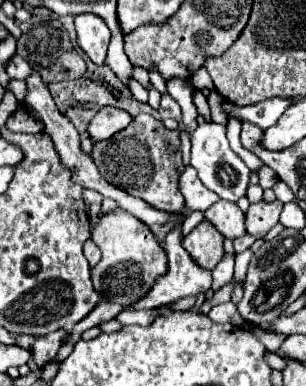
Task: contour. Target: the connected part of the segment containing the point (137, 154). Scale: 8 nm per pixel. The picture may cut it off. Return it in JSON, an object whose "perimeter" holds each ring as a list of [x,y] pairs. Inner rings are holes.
{"perimeter":[[[141,113],[119,131],[115,137],[97,141],[93,145],[93,159],[99,173],[119,189],[133,197],[147,201],[151,207],[167,213],[185,213],[183,195],[177,189],[177,177],[181,175],[183,161],[179,149],[179,131],[169,131],[163,121],[153,115]]]}

